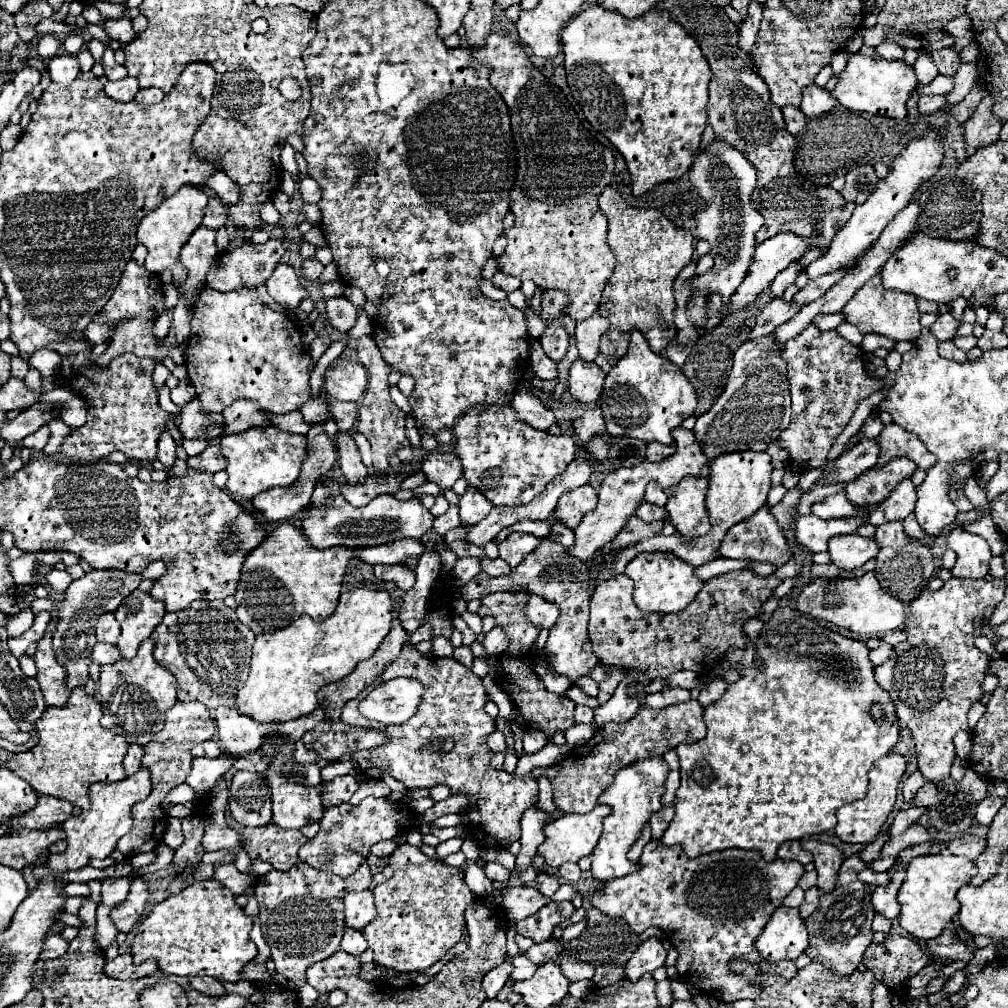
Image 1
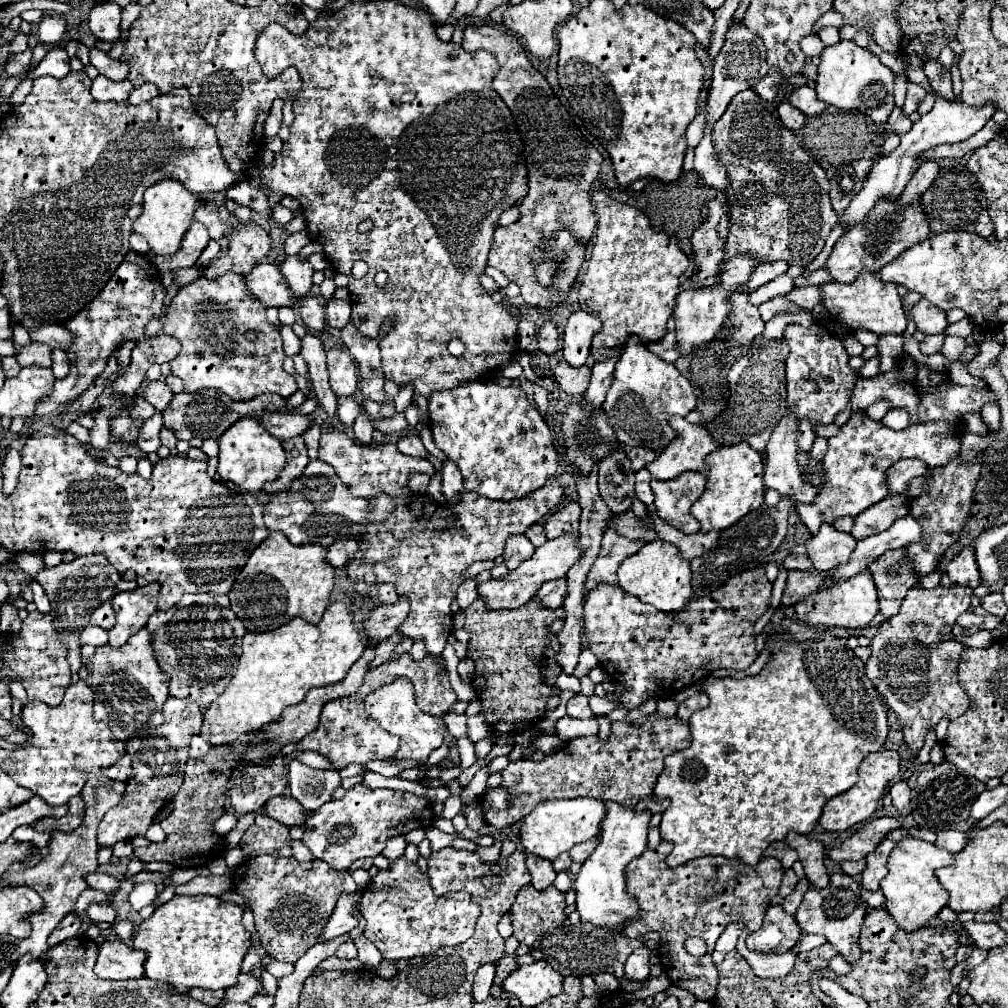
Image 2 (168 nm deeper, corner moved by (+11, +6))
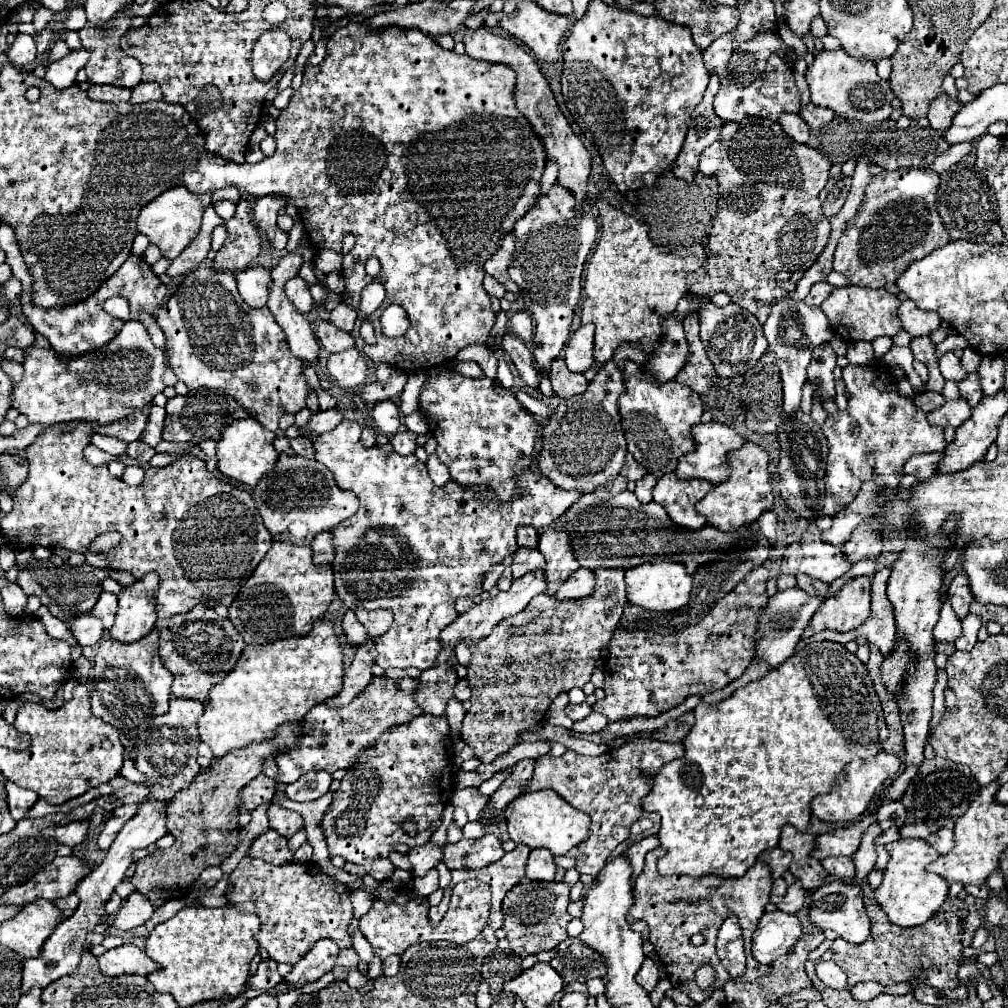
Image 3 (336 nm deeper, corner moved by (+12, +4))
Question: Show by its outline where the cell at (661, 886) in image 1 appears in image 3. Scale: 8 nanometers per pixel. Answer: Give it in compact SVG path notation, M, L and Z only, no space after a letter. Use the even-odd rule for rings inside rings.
M657 847L647 853L645 865L641 875L635 879L633 895L635 903L629 911L629 919L641 919L649 925L649 941L655 945L657 955L663 961L663 967L667 971L669 981L673 987L683 991L689 999L695 1003L703 1003L709 995L709 991L701 991L695 985L695 969L701 963L711 963L715 967L715 983L713 987L723 987L731 981L731 976L723 969L721 961L715 955L715 939L721 923L727 919L727 915L737 915L739 923L745 933L745 955L747 955L747 971L739 977L739 981L749 982L761 975L769 975L771 967L761 965L751 955L751 935L765 913L765 905L769 903L773 879L771 871L765 867L765 863L757 861L743 877L719 877L719 875L705 875L705 877L661 877L657 871L657 861L666 853L662 847ZM701 933L705 937L705 943L699 947L693 947L689 943L691 935Z

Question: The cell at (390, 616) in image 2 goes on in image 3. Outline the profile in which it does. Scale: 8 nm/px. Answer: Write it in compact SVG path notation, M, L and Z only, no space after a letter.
M353 611L345 613L345 617L343 617L343 631L345 631L345 635L347 635L347 639L349 639L351 645L363 645L365 641L369 641L363 623L357 621L357 617L355 617Z

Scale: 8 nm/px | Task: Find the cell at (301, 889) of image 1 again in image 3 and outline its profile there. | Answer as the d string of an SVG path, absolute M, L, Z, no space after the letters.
M243 857L229 875L225 895L235 895L235 901L255 901L257 915L261 919L261 931L257 943L277 963L295 965L311 943L331 937L341 949L351 947L347 925L353 919L353 905L345 885L313 869L309 863L285 863L271 865L255 857Z

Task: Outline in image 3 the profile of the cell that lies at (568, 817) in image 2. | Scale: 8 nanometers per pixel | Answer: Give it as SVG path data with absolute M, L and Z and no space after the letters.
M551 789L519 795L505 807L505 813L507 813L507 831L515 843L523 843L529 849L543 847L549 849L553 855L565 855L573 847L583 843L591 827L589 817L585 813L573 809L567 801L559 799L559 795Z

